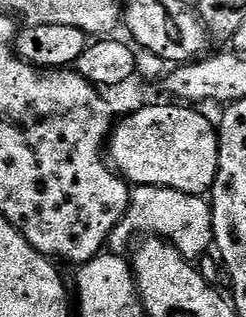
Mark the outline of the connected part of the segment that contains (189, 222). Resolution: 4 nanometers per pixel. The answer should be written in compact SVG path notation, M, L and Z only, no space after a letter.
M134 186L129 196L129 207L114 228L111 239L114 244L117 242L119 246L128 248L138 237L163 239L186 259L197 261L208 247L210 250L214 246L213 208L199 195L188 195L166 187Z

